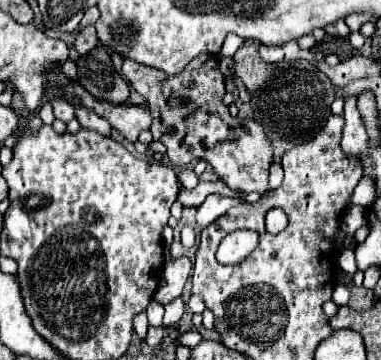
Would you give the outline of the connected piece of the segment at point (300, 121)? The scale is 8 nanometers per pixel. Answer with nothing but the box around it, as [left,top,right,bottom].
[234,40,336,144]

